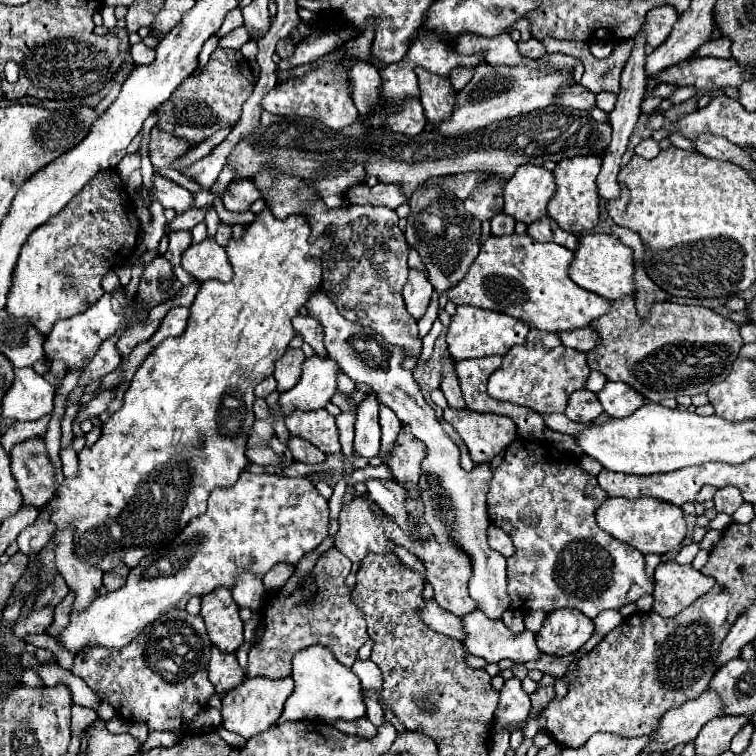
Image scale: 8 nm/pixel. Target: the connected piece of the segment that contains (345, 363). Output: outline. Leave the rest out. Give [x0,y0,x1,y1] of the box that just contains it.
[306,290,510,620]

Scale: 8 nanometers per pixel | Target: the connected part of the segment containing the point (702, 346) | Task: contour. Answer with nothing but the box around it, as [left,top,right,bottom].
[586,296,742,402]

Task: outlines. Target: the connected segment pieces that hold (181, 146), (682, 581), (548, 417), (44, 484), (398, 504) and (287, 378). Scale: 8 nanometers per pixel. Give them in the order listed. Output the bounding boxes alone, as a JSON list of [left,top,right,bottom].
[[150,126,192,166],[652,562,714,618],[543,414,586,436],[12,438,54,508],[366,480,416,532],[274,348,304,392]]

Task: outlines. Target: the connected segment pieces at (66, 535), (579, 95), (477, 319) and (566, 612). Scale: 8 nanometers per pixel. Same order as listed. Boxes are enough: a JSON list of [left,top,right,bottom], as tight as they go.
[[54,528,102,610],[556,84,596,110],[446,306,530,360],[536,608,594,656]]

